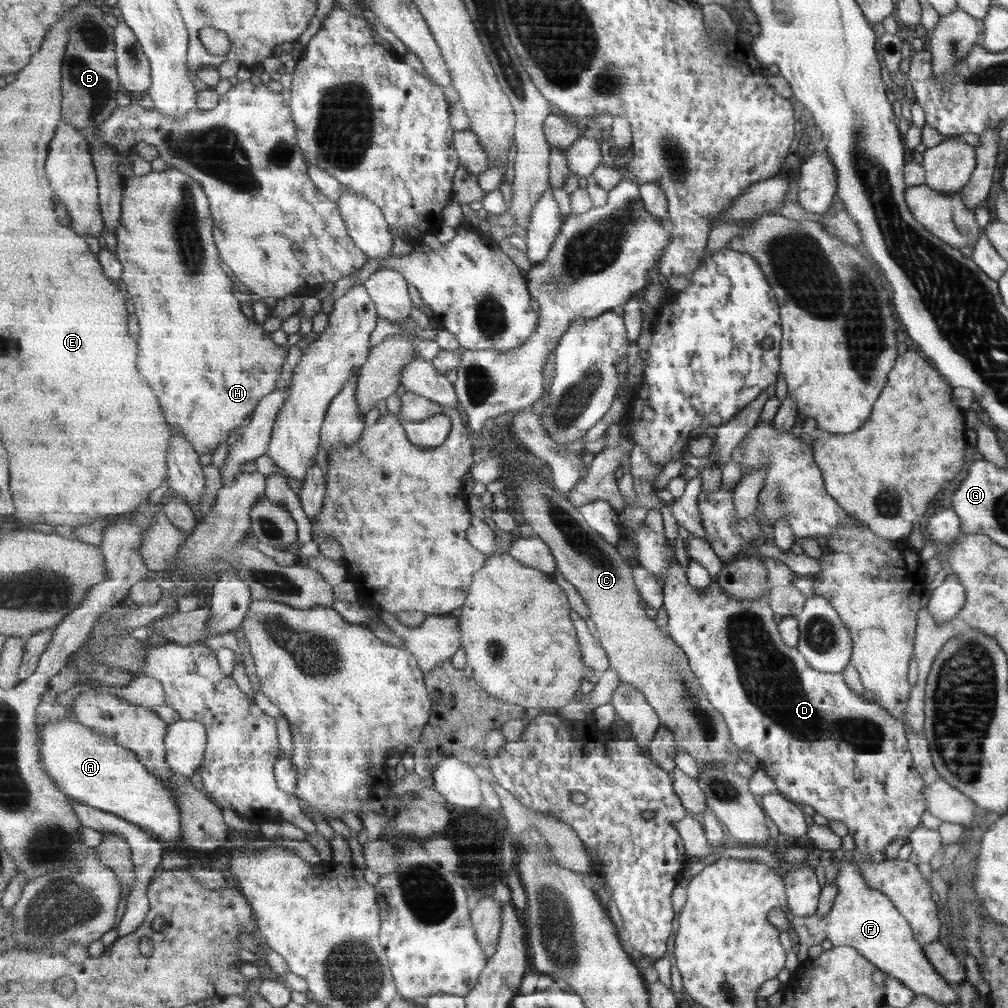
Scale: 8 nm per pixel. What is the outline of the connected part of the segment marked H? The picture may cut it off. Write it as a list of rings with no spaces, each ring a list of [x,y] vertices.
[[[169,168],[163,172],[153,171],[143,176],[135,175],[126,182],[115,252],[124,266],[121,284],[126,290],[129,300],[133,302],[135,316],[138,316],[139,324],[143,326],[138,342],[140,348],[139,372],[143,372],[143,378],[147,380],[147,384],[151,384],[151,388],[155,388],[155,394],[159,396],[159,402],[163,404],[163,414],[165,414],[171,430],[181,431],[185,435],[185,439],[194,444],[195,451],[199,455],[213,455],[219,444],[226,442],[229,438],[231,430],[241,426],[245,420],[249,419],[258,407],[259,401],[277,388],[283,364],[287,362],[287,347],[278,345],[271,338],[272,334],[267,332],[255,318],[249,321],[249,318],[243,314],[243,310],[241,310],[243,304],[234,293],[235,286],[233,286],[229,274],[225,274],[225,270],[219,264],[220,252],[214,239],[214,216],[209,197],[203,190],[202,184],[186,172]]]

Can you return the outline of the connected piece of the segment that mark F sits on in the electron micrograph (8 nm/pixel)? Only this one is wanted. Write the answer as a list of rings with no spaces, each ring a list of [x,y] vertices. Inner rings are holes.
[[[840,862],[834,879],[836,895],[827,915],[817,917],[789,917],[790,927],[795,931],[799,948],[796,958],[805,959],[808,950],[820,946],[823,939],[829,940],[833,946],[853,948],[885,975],[899,980],[916,995],[923,995],[940,1005],[955,1003],[958,994],[937,972],[929,965],[928,958],[923,954],[921,944],[912,936],[909,923],[900,915],[887,897],[874,888],[869,888],[855,863]]]

